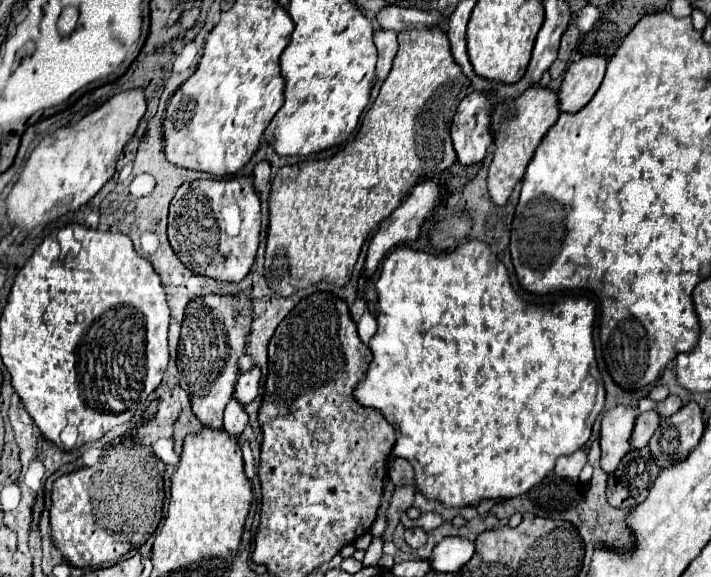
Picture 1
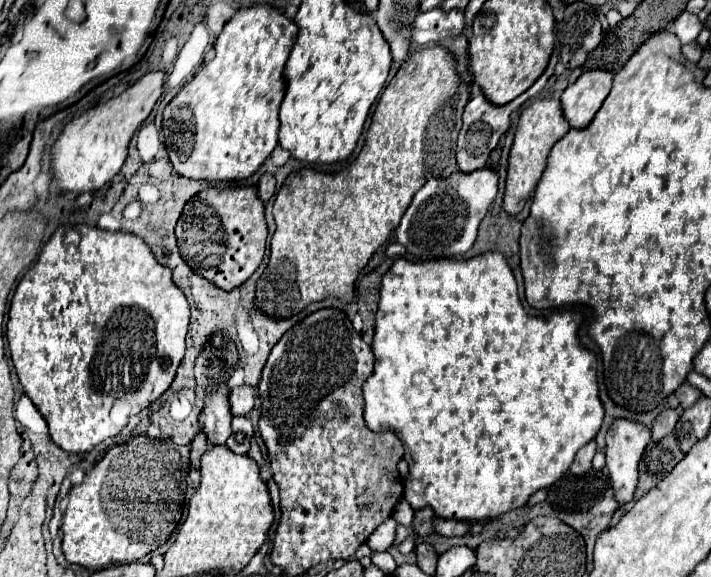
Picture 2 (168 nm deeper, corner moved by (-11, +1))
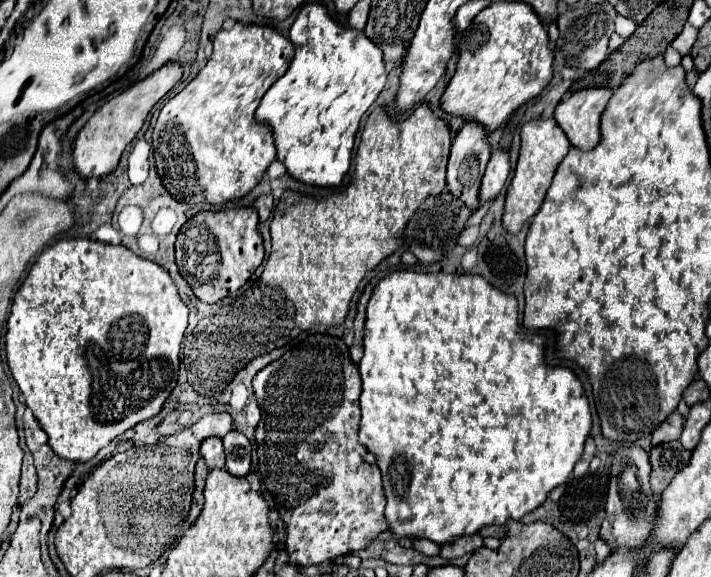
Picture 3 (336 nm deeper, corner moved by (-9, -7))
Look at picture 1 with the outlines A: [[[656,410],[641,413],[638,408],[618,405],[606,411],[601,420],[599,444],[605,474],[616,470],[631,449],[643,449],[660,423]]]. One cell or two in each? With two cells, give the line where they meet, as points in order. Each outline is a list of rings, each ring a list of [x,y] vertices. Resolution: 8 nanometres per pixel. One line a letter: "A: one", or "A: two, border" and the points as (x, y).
A: two, border (639, 412), (635, 418), (628, 441), (631, 448)

